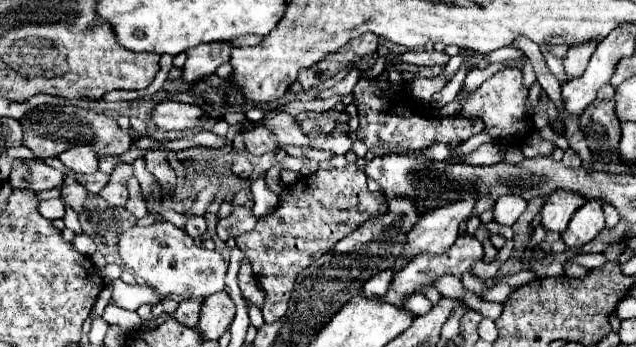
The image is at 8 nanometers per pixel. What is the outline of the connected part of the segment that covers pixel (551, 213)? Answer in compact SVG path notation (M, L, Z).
M552 192L552 194L548 196L544 208L542 208L542 226L544 226L546 230L558 232L558 234L564 232L566 226L568 226L568 222L570 222L570 218L572 218L572 214L574 214L582 204L584 204L582 196L574 196L572 192Z

